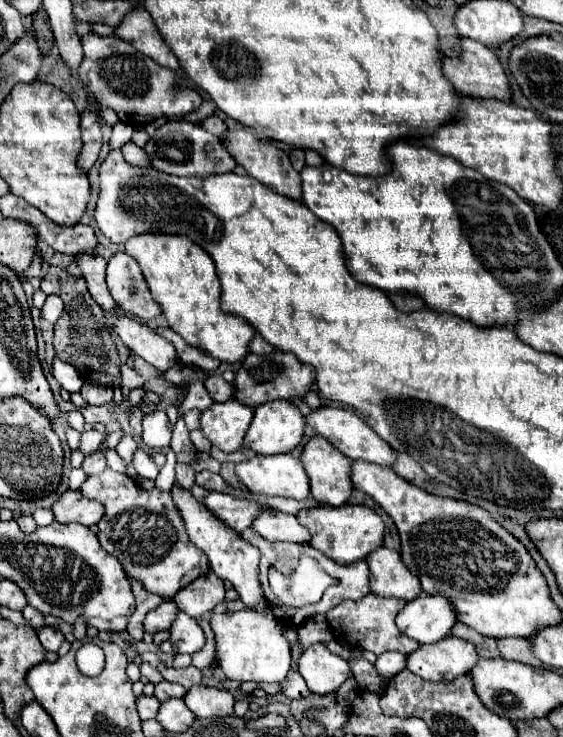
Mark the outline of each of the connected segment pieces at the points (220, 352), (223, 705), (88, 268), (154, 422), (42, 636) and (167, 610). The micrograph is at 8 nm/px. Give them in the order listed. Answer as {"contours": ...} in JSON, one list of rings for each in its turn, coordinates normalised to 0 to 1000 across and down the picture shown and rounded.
{"contours":[[[[254,316],[233,322],[222,330],[222,341],[250,360],[265,392],[286,414],[300,444],[336,468],[403,493],[421,493],[442,479],[442,463],[449,460],[453,446],[435,433],[393,422],[393,381],[382,370],[382,357],[350,330],[325,319]]],[[[339,932],[336,940],[329,943],[329,954],[350,973],[417,970],[417,965],[414,965],[417,946],[400,935]]],[[[169,343],[169,349],[162,346],[144,346],[137,349],[144,365],[147,365],[147,376],[155,381],[155,389],[158,389],[158,398],[162,403],[183,417],[183,422],[201,422],[208,417],[208,411],[201,408],[190,387],[187,387],[187,362],[190,362],[190,354]]],[[[275,555],[272,560],[258,563],[258,569],[254,569],[254,598],[258,598],[258,604],[265,604],[272,609],[300,607],[304,577],[300,577],[293,558]]],[[[73,851],[69,856],[69,870],[73,870],[73,875],[83,881],[83,883],[101,883],[105,878],[108,878],[108,872],[115,870],[112,867],[112,859],[108,856],[101,856],[98,851]]],[[[290,815],[275,829],[268,829],[261,837],[258,837],[258,856],[261,859],[282,859],[282,856],[300,856],[304,845],[311,843],[311,834],[314,834],[314,821],[307,815]]]]}

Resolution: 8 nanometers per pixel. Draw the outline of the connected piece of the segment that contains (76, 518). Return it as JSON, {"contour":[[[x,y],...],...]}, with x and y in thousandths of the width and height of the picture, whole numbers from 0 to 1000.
{"contour":[[[119,666],[98,685],[94,685],[98,707],[105,710],[144,710],[144,712],[169,712],[183,701],[183,685],[169,682],[144,672],[144,666]]]}

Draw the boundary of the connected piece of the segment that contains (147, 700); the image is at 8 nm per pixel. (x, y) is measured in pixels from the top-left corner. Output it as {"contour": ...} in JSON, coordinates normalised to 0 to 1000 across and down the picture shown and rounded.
{"contour":[[[250,943],[250,946],[243,948],[243,965],[247,965],[247,973],[250,973],[254,978],[261,978],[261,976],[272,976],[272,973],[279,970],[282,959],[286,959],[286,954],[282,954],[275,946]]]}

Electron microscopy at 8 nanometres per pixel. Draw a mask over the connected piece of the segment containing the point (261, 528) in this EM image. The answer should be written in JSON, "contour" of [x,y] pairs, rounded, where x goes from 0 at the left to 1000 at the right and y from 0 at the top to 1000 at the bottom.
{"contour":[[[488,691],[467,693],[453,710],[453,720],[467,726],[474,734],[520,734],[520,737],[549,737],[552,723],[538,715],[524,699],[510,699]]]}

